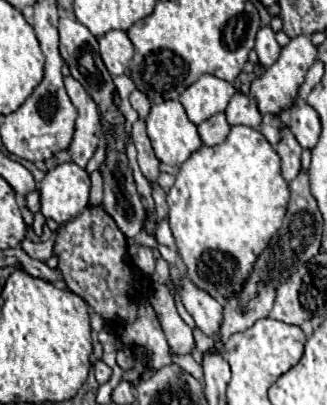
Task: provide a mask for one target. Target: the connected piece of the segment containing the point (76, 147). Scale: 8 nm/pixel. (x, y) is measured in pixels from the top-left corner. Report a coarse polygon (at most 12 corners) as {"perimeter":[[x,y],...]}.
{"perimeter":[[66,76],[72,104],[78,108],[68,152],[86,162],[102,138],[100,112],[76,78]]}

